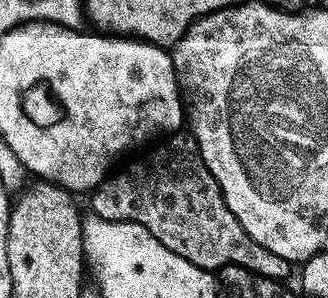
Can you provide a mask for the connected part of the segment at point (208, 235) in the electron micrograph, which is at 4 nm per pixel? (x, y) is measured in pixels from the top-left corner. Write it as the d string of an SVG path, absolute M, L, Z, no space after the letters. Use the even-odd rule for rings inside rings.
M180 130L159 143L163 142L144 160L135 160L128 168L121 169L119 173L116 171L102 180L90 193L90 211L109 222L133 222L145 226L145 230L149 230L149 234L153 234L161 246L173 250L173 254L185 258L185 262L193 262L193 266L198 268L218 270L232 264L270 280L286 281L286 276L293 268L292 261L281 258L281 254L273 254L273 250L265 250L265 246L249 238L219 192L217 178L213 178L209 166L205 166L205 158L201 158L201 150L190 131Z

